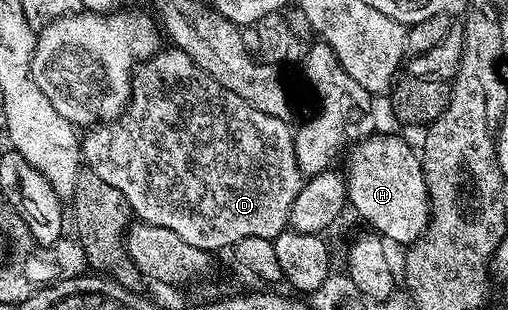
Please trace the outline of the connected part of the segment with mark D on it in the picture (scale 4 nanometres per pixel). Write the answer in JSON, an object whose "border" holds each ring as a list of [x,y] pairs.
{"border":[[[161,49],[149,59],[144,59],[136,66],[131,76],[131,98],[127,101],[118,117],[110,121],[104,121],[94,129],[88,130],[81,139],[81,159],[84,164],[106,181],[113,185],[113,189],[121,189],[125,201],[129,201],[131,210],[136,220],[149,225],[161,225],[165,229],[173,229],[181,241],[193,245],[197,249],[208,253],[216,253],[222,247],[234,248],[237,241],[245,237],[265,237],[274,241],[281,232],[288,230],[290,210],[293,209],[297,195],[305,182],[305,176],[299,170],[297,157],[295,156],[295,139],[288,120],[278,119],[255,109],[248,101],[237,97],[224,86],[219,85],[211,76],[207,76],[190,60],[185,52],[176,49]]]}

